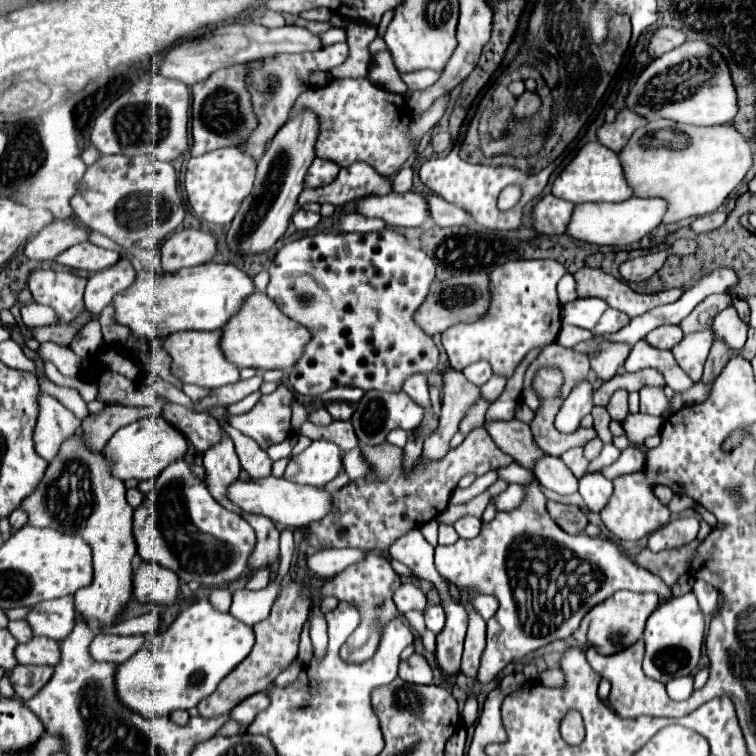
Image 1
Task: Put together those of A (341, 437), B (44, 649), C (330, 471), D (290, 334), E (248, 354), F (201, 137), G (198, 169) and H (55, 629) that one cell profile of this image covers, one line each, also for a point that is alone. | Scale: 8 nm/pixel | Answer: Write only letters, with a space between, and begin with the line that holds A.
A
B
C
D E
F
G
H

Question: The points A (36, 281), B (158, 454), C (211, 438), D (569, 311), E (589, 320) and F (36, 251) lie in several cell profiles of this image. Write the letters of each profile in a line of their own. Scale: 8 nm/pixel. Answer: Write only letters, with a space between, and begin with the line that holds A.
A
B
C
D E
F

